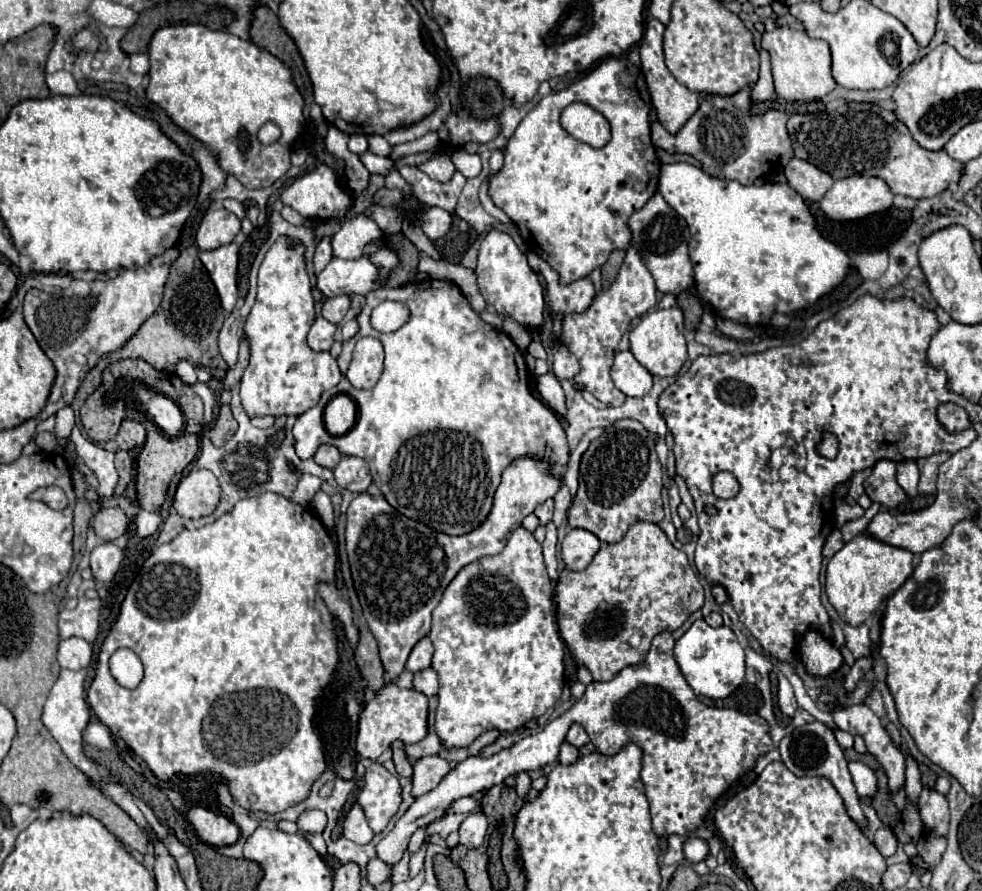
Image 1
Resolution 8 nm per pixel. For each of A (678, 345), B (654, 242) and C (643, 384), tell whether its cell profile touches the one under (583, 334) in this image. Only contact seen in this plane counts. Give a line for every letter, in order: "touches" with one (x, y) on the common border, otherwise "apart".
A: touches (646, 313)
B: touches (645, 265)
C: touches (613, 381)

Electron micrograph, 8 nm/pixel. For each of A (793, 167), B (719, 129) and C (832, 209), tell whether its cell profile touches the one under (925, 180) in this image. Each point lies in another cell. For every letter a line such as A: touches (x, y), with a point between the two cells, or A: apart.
A: touches (815, 166)
B: touches (789, 136)
C: touches (869, 176)

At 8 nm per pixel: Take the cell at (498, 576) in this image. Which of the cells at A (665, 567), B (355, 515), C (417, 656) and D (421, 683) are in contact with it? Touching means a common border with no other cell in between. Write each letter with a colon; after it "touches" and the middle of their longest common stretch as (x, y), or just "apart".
A: touches (557, 621)
B: touches (461, 569)
C: touches (433, 651)
D: touches (437, 678)

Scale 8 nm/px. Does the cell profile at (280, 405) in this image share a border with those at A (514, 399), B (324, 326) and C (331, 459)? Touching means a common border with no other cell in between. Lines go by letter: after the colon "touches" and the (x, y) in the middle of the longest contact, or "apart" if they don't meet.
A: touches (328, 388)
B: touches (307, 343)
C: apart

